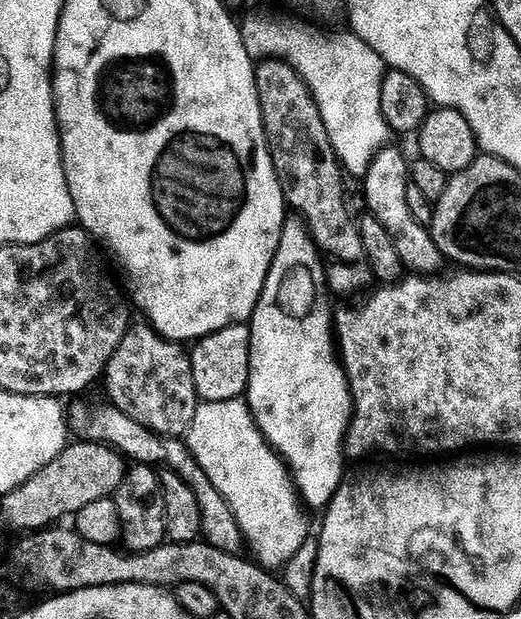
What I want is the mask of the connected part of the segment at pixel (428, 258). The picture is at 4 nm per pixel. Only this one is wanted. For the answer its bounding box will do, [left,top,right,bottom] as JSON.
[364,146,444,276]

